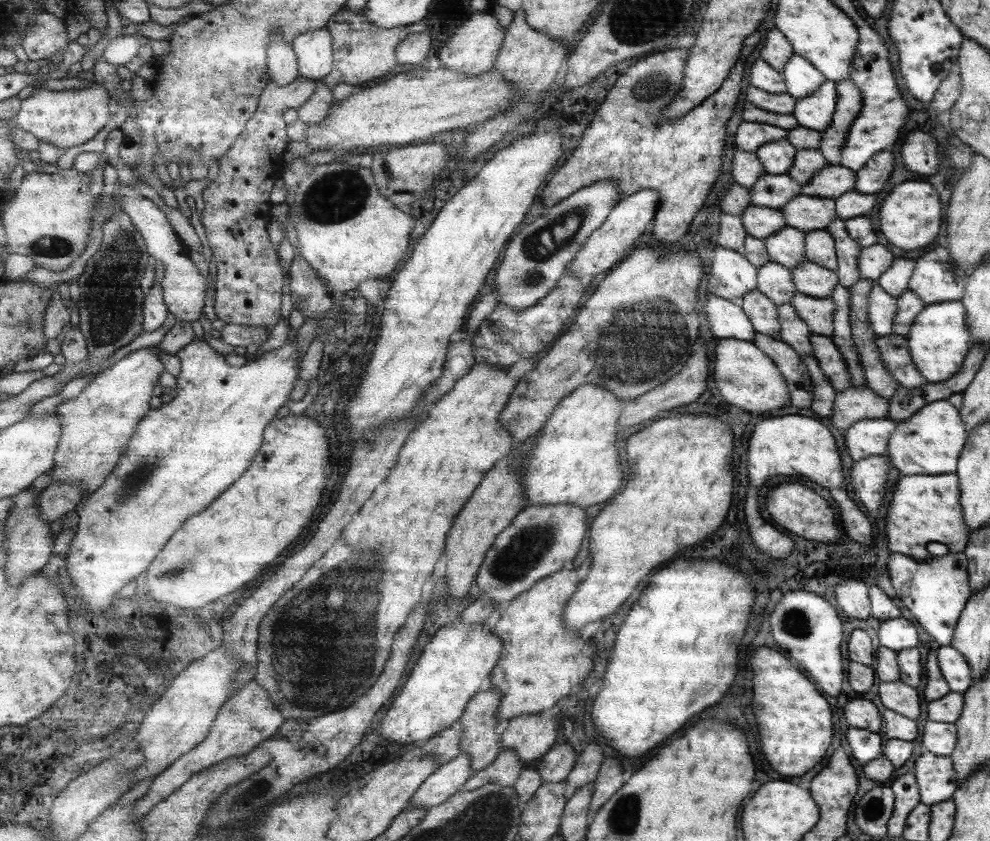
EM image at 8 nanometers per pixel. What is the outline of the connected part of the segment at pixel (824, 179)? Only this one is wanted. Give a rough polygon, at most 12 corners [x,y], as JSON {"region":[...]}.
{"region":[[828,164],[801,184],[801,195],[834,201],[855,188],[856,174]]}

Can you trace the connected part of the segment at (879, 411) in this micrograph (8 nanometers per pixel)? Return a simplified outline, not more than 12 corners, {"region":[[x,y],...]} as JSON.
{"region":[[867,387],[836,392],[830,423],[886,418],[888,399]]}

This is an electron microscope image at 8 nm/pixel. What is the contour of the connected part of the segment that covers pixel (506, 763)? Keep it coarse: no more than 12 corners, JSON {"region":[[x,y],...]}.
{"region":[[514,750],[473,772],[461,790],[489,783],[513,786],[525,767]]}

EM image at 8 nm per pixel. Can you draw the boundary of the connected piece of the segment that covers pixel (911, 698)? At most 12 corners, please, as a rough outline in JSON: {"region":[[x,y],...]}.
{"region":[[900,680],[880,682],[886,709],[917,720],[921,704]]}

